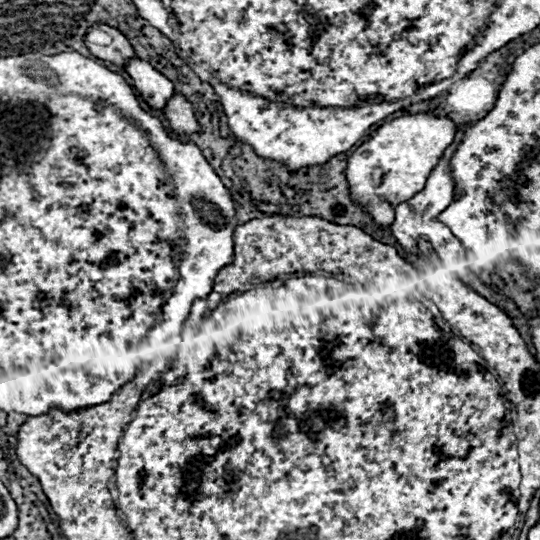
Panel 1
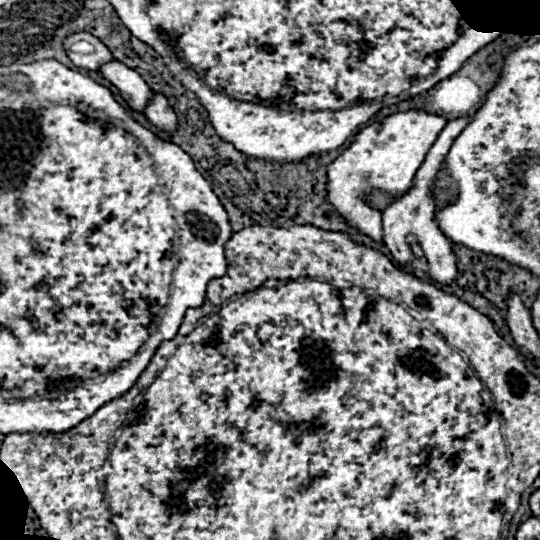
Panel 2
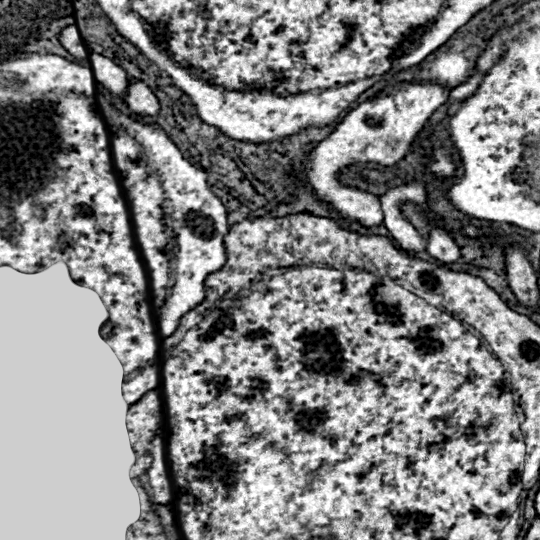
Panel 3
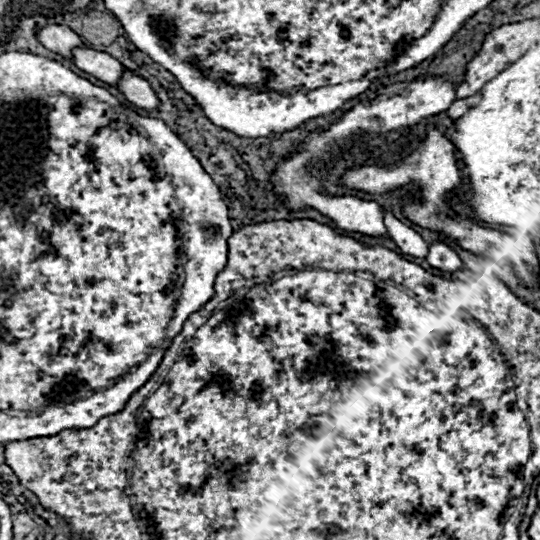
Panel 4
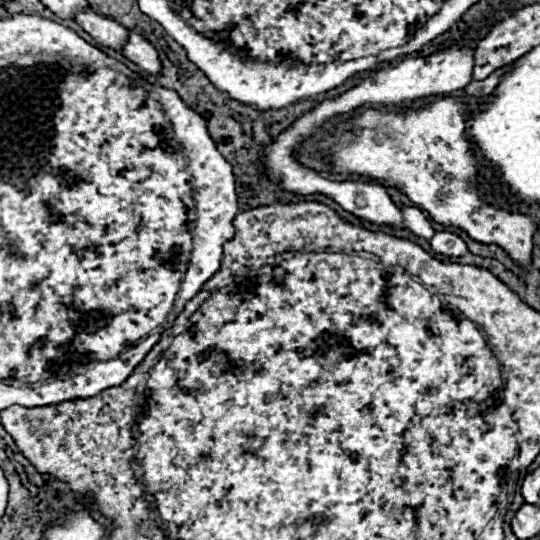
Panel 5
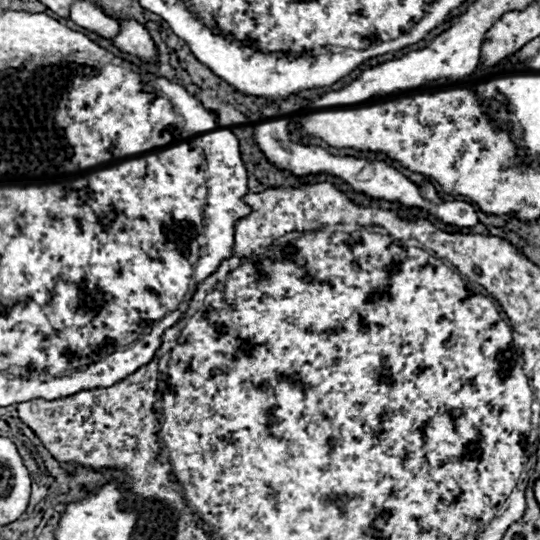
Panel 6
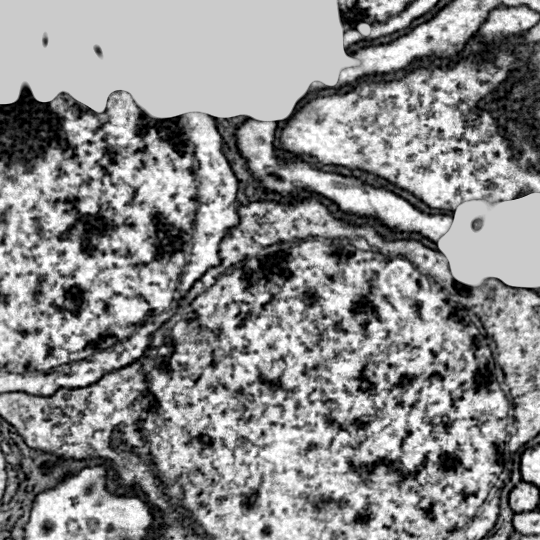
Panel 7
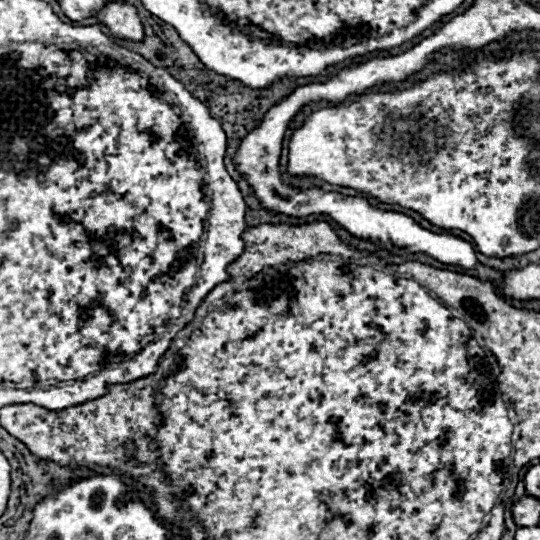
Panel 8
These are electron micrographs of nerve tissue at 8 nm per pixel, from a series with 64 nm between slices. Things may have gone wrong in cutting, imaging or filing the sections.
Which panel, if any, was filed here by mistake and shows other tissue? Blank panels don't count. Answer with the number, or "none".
none

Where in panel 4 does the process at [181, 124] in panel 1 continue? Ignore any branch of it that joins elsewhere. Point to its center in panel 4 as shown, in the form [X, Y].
[138, 91]

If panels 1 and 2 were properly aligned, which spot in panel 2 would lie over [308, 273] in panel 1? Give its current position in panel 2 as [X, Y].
[297, 278]

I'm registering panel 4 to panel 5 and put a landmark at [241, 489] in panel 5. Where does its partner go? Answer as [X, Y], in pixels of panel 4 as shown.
[248, 514]

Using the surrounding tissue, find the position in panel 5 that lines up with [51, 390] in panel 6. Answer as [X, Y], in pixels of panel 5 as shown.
[34, 399]

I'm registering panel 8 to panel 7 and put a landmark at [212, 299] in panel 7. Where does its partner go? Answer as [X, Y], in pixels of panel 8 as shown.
[218, 315]

